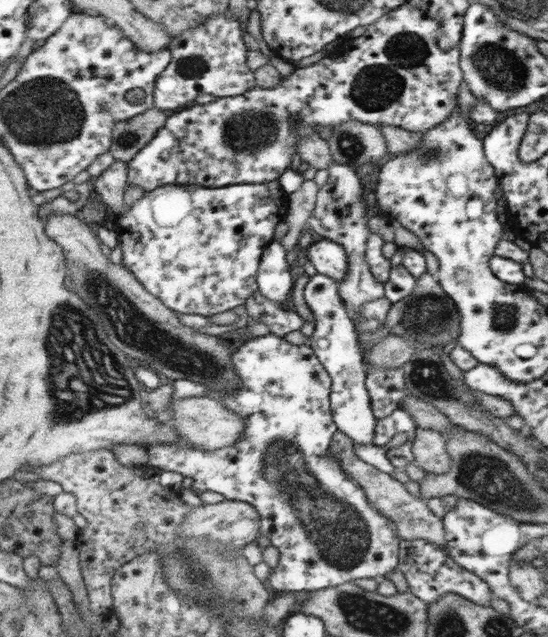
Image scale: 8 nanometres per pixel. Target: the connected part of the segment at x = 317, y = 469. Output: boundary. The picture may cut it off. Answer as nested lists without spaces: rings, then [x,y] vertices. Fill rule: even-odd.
[[[271,333],[245,337],[233,353],[232,367],[240,380],[240,388],[221,395],[190,380],[175,380],[171,396],[171,401],[192,396],[216,399],[245,419],[243,437],[235,445],[209,451],[177,444],[147,446],[150,467],[191,478],[192,485],[188,488],[191,492],[219,494],[221,499],[247,502],[255,507],[260,515],[259,536],[266,536],[269,545],[279,552],[279,562],[271,568],[266,582],[271,589],[282,594],[316,591],[359,579],[373,579],[373,576],[381,576],[400,564],[395,524],[371,505],[364,490],[344,473],[340,462],[328,452],[336,426],[332,414],[329,414],[330,400],[327,400],[330,375],[323,364],[317,362],[314,353],[307,344],[293,346],[283,337]]]

